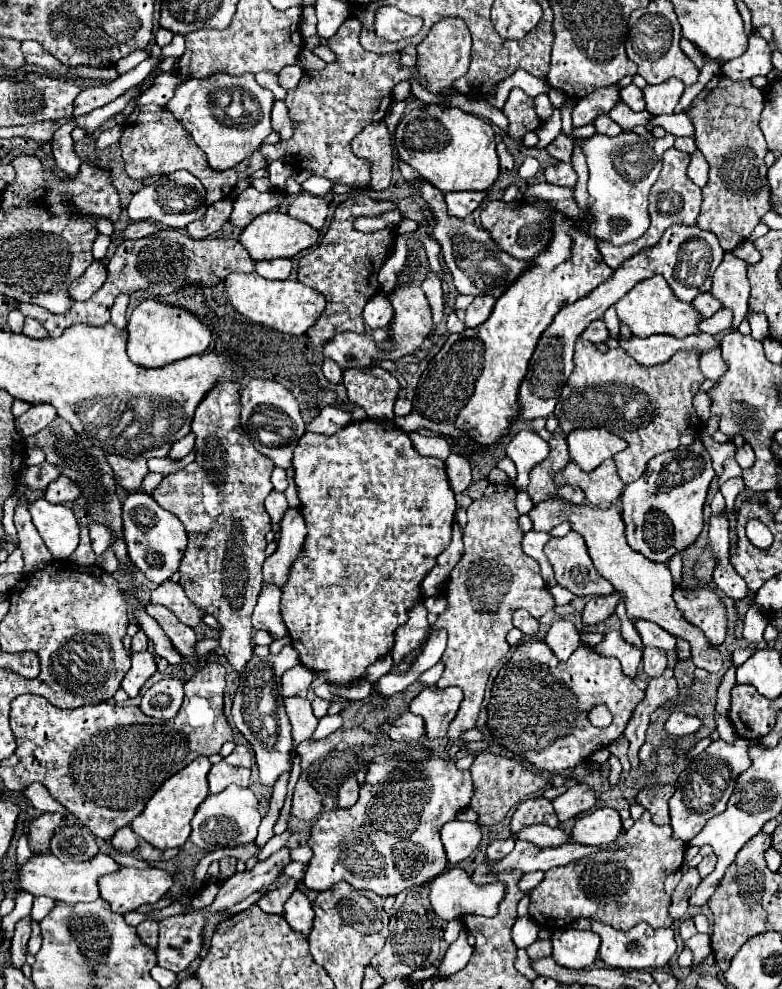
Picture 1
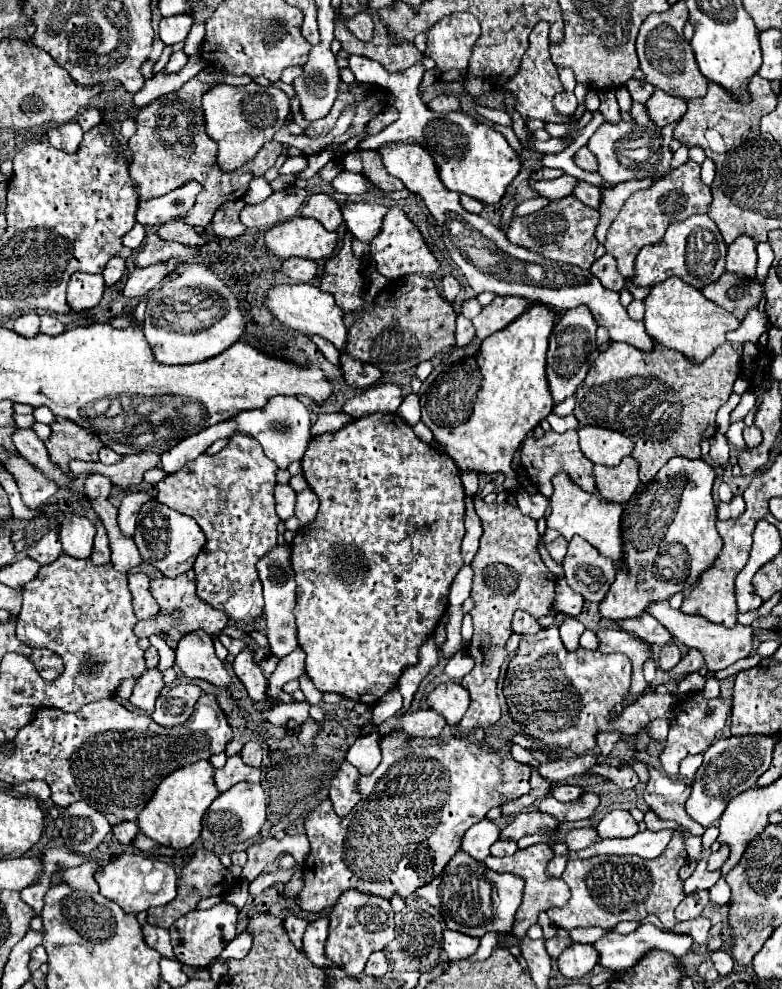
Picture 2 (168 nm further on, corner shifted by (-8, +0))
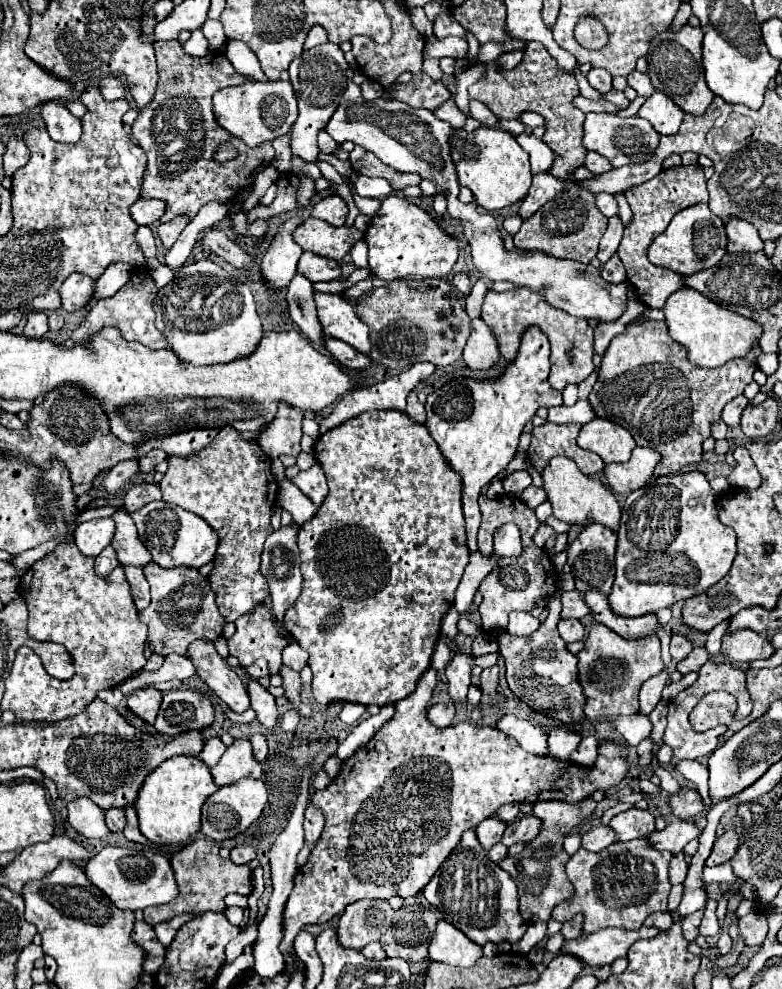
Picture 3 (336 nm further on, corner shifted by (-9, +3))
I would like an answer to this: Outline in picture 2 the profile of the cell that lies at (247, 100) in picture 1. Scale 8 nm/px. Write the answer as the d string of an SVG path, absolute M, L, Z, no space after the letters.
M216 84L202 96L202 110L206 134L218 144L218 168L224 172L234 172L250 162L258 154L258 150L266 142L270 142L272 136L284 126L290 106L288 94L260 94L258 84L250 84L246 88L232 86L228 98L232 98L234 102L232 110L226 110L226 84Z

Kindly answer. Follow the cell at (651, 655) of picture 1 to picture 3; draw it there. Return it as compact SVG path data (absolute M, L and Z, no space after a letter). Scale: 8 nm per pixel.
M681 633L671 635L671 657L675 661L685 659L691 653L691 649L693 649L693 643L685 635L681 635Z

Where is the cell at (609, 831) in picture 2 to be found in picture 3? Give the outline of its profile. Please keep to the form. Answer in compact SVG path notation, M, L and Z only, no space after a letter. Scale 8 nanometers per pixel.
M631 807L619 815L615 815L609 823L613 831L617 831L619 841L631 841L637 837L647 837L655 831L655 817L649 811L641 811Z

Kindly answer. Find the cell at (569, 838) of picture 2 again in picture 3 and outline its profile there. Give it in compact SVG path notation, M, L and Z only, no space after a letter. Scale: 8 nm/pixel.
M593 827L591 831L587 831L583 835L583 847L593 853L603 851L605 847L609 847L615 841L617 841L617 833L611 827Z

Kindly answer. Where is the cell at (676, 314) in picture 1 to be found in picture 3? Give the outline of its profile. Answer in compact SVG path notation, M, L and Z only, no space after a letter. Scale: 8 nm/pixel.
M691 287L675 291L663 311L669 335L677 343L687 347L689 361L697 363L699 367L721 367L731 359L747 357L747 353L753 351L755 345L759 345L759 339L763 335L763 327L759 323L755 323L753 319L745 319L729 309L723 309L721 305L709 301Z

